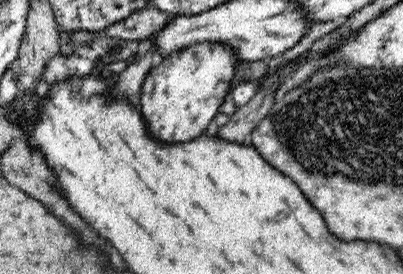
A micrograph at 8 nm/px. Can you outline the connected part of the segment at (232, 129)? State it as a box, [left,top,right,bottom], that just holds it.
[213,90,277,145]

